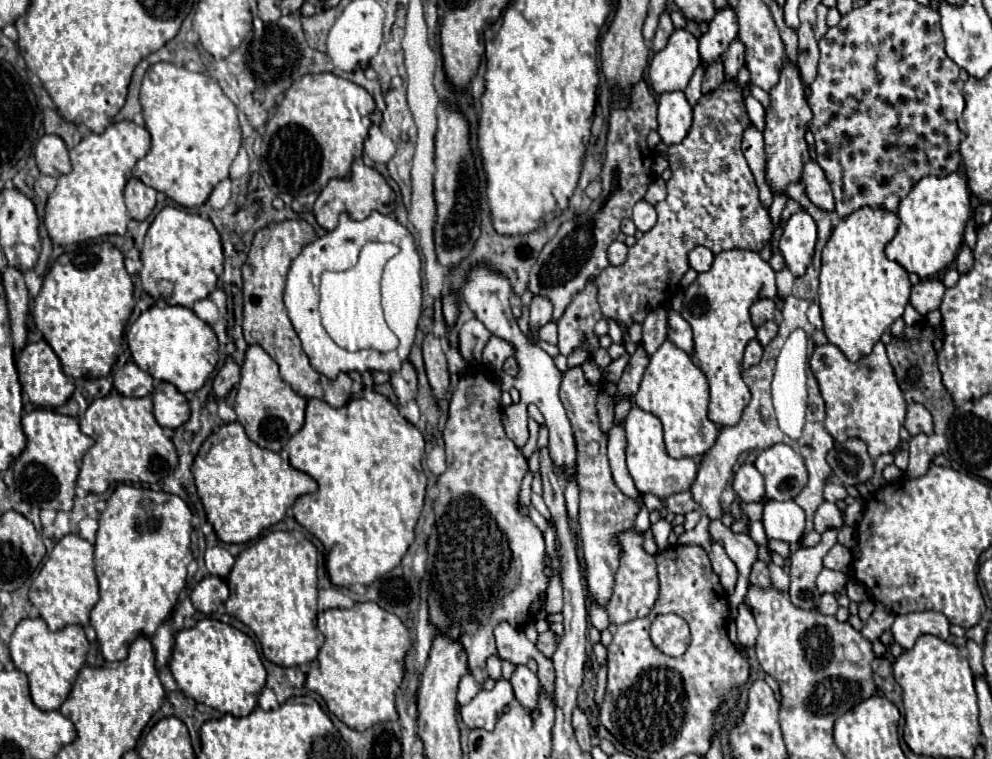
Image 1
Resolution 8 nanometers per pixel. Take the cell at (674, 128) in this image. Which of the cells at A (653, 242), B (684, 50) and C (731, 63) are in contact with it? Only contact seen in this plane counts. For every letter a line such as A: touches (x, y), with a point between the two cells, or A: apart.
A: touches (687, 130)
B: touches (670, 91)
C: apart

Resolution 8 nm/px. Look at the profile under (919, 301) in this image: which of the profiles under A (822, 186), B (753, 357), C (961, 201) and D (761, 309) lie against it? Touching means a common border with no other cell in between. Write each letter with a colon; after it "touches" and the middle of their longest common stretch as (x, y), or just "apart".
A: apart
B: apart
C: touches (929, 277)
D: apart

